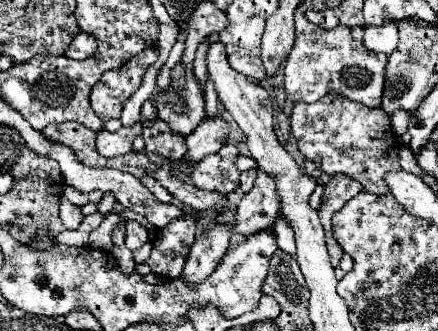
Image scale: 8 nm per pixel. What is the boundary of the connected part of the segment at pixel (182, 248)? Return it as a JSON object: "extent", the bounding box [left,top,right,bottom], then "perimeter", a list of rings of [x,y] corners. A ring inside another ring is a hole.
{"extent":[147,215,197,279],"perimeter":[[[193,215],[173,221],[165,229],[161,229],[157,241],[153,243],[151,257],[147,259],[151,271],[165,279],[179,277],[187,261],[189,249],[195,241],[195,229],[197,219]]]}

